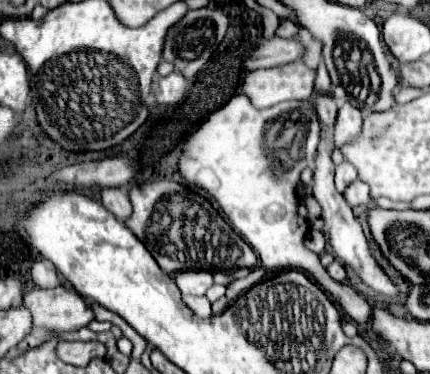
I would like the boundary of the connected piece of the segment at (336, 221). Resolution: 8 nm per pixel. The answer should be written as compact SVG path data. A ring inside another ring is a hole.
M322 132L322 140L320 140L320 146L318 146L318 156L316 156L316 170L314 170L314 198L322 206L322 218L326 222L326 234L328 234L328 242L332 246L334 258L344 262L346 266L350 266L356 272L358 280L362 284L366 284L368 288L372 288L376 294L382 294L386 298L396 298L400 294L398 286L386 276L386 272L372 258L370 248L368 248L368 240L366 240L366 236L362 232L362 226L354 218L352 208L348 206L344 196L334 186L334 164L332 164L332 158L330 158L332 148L334 146L326 142L326 136Z

